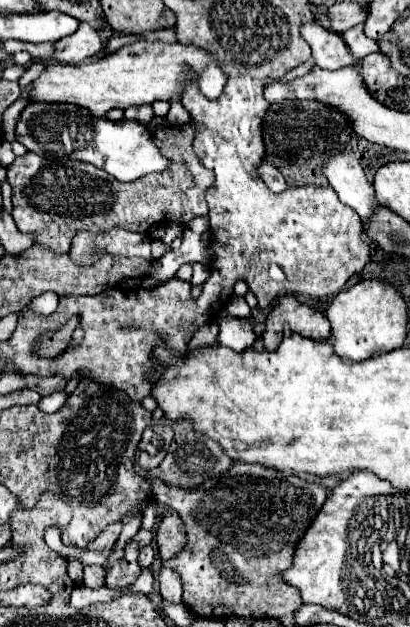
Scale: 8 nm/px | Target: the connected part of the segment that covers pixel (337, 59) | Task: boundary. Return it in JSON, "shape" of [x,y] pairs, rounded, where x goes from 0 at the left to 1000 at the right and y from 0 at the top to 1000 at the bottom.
{"shape":[[[749,37],[749,40],[739,40],[734,56],[763,78],[768,104],[812,113],[812,110],[866,100],[866,94],[851,88],[851,78],[846,78],[841,65],[832,62],[832,56],[812,53],[807,46],[798,46],[778,37]]]}

